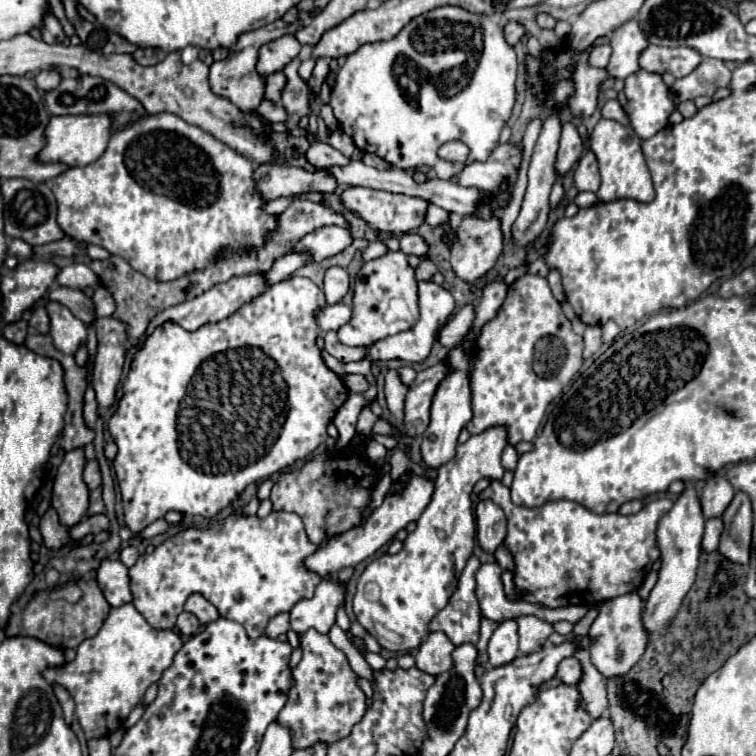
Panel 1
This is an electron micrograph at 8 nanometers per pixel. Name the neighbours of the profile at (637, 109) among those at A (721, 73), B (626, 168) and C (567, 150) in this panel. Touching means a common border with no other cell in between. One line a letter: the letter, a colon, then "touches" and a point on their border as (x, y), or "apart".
A: touches (672, 96)
B: touches (635, 132)
C: apart

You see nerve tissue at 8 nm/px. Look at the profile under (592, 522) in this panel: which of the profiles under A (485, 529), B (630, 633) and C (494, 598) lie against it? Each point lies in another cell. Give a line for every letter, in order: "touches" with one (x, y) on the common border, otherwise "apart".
A: touches (504, 514)
B: touches (618, 595)
C: touches (534, 602)

